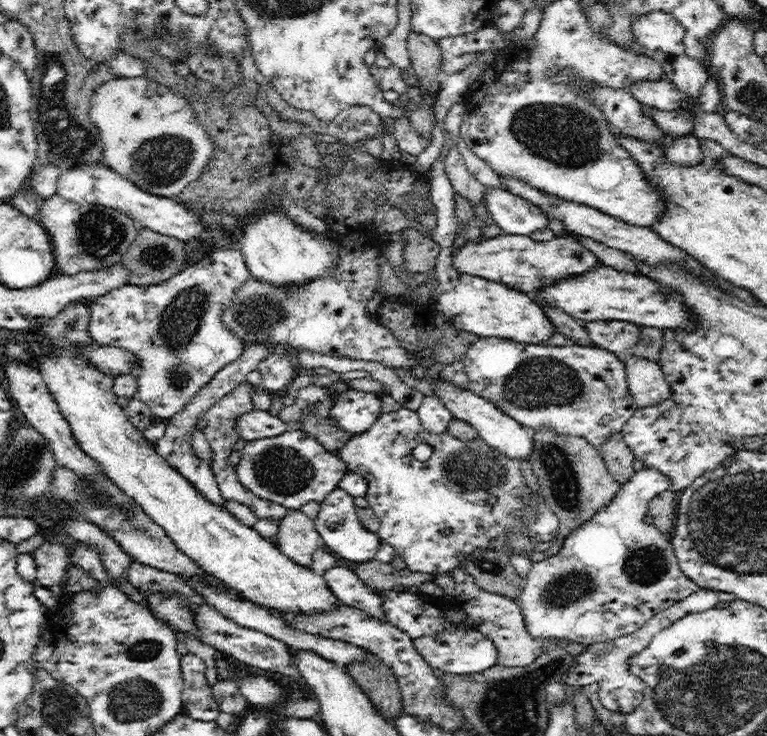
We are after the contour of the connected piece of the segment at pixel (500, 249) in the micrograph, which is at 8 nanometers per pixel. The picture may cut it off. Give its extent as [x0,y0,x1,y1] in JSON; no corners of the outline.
[452,234,600,294]

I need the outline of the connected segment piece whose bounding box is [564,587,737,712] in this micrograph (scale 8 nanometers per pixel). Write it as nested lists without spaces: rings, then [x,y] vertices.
[[[699,587],[697,592],[690,594],[683,601],[677,602],[652,617],[650,621],[642,628],[636,630],[636,632],[585,647],[582,654],[576,658],[575,663],[570,667],[564,682],[568,685],[572,684],[576,688],[594,683],[599,684],[598,695],[606,709],[612,712],[632,712],[643,701],[645,682],[628,671],[629,659],[640,650],[644,650],[650,644],[650,640],[652,640],[652,636],[656,632],[669,627],[679,618],[690,613],[699,613],[712,608],[719,601],[730,602],[736,598],[737,596],[733,592],[718,592],[718,590],[708,590],[708,588]]]

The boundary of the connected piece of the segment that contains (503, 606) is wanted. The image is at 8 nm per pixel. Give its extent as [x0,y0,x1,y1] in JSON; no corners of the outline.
[450,566,543,667]

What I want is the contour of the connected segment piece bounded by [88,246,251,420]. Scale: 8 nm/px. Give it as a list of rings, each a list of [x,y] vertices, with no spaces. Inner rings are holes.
[[[215,248],[204,256],[204,260],[194,262],[194,266],[182,268],[167,281],[150,286],[136,286],[128,282],[89,301],[89,336],[98,344],[124,347],[136,354],[140,367],[137,397],[165,420],[182,413],[214,375],[234,362],[246,348],[239,336],[233,334],[233,330],[229,330],[221,320],[221,314],[231,305],[236,290],[240,290],[240,286],[251,278],[240,248]]]

